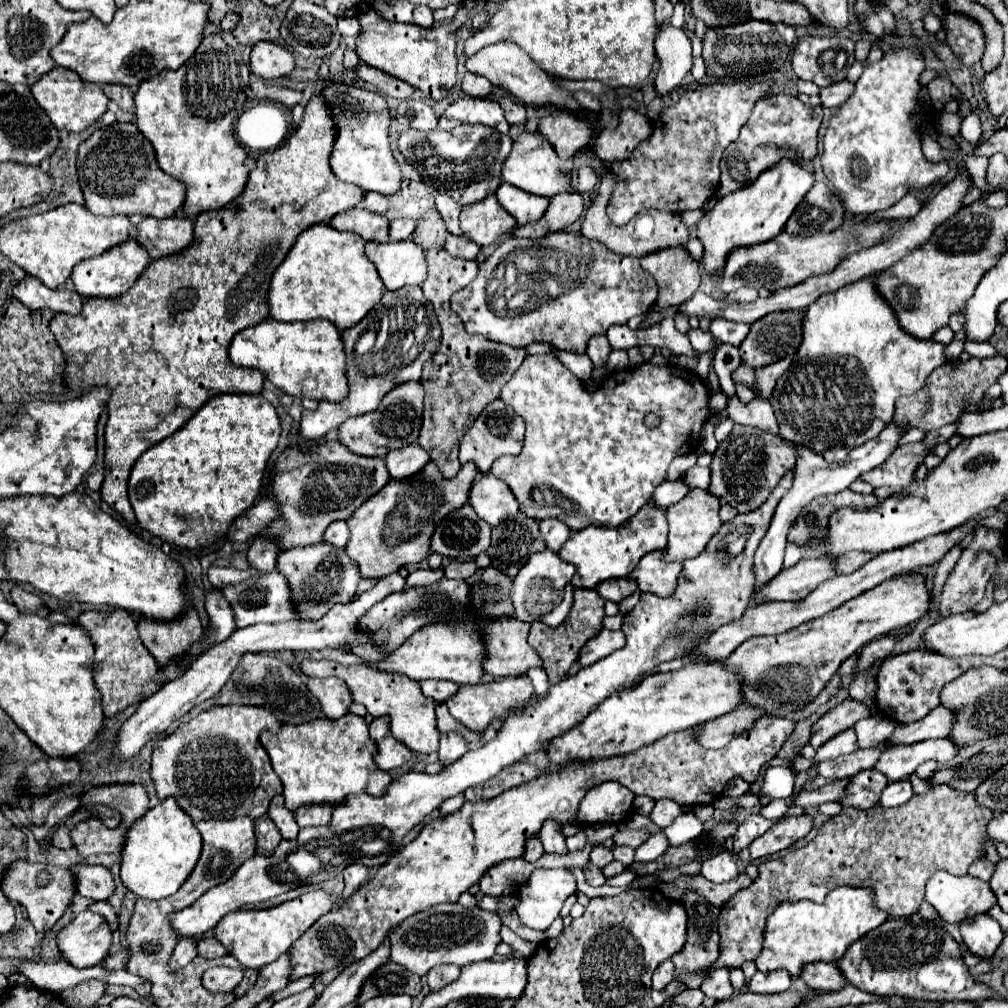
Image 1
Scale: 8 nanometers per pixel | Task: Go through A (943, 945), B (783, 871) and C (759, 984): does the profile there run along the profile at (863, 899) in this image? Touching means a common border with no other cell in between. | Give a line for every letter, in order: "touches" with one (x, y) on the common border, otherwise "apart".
A: touches (860, 937)
B: touches (819, 902)
C: touches (777, 969)

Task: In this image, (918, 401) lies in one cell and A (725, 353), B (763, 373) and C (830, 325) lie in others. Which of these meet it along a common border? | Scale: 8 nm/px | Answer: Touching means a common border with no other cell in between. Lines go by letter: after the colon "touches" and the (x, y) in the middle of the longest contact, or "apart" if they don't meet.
A: apart
B: apart
C: touches (917, 391)

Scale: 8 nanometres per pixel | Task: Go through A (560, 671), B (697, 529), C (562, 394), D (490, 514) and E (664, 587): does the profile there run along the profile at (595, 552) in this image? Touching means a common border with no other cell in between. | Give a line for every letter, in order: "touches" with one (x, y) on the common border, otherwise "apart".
A: touches (584, 588)
B: touches (667, 530)
C: touches (611, 527)
D: apart
E: touches (642, 558)

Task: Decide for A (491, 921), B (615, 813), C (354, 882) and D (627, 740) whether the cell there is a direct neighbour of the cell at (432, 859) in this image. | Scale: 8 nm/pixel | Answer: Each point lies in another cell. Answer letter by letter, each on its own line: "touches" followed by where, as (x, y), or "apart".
A: touches (426, 908)
B: touches (597, 785)
C: touches (362, 884)
D: touches (624, 754)

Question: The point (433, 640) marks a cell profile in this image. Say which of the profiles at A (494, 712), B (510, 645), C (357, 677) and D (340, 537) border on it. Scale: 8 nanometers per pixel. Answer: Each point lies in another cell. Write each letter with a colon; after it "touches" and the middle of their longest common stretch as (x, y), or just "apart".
A: touches (470, 684)
B: touches (483, 647)
C: touches (360, 664)
D: apart

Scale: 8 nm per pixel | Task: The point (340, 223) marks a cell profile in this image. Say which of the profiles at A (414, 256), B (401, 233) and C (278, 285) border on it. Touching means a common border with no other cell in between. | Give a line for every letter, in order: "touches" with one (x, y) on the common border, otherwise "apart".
A: touches (377, 241)
B: touches (389, 231)
C: touches (347, 231)

